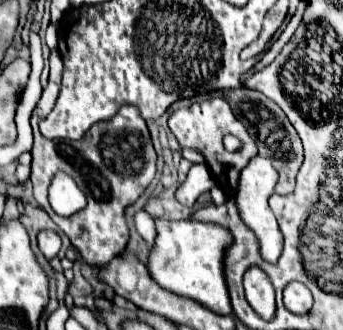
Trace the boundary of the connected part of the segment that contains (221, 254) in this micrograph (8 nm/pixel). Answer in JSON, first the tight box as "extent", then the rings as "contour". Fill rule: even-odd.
{"extent":[147,220,233,314],"contour":[[[155,220],[155,226],[157,240],[147,264],[155,282],[159,282],[159,286],[163,286],[165,290],[203,302],[203,306],[207,306],[209,310],[231,314],[231,300],[225,282],[225,254],[227,248],[233,244],[233,234],[219,224],[197,220]]]}

